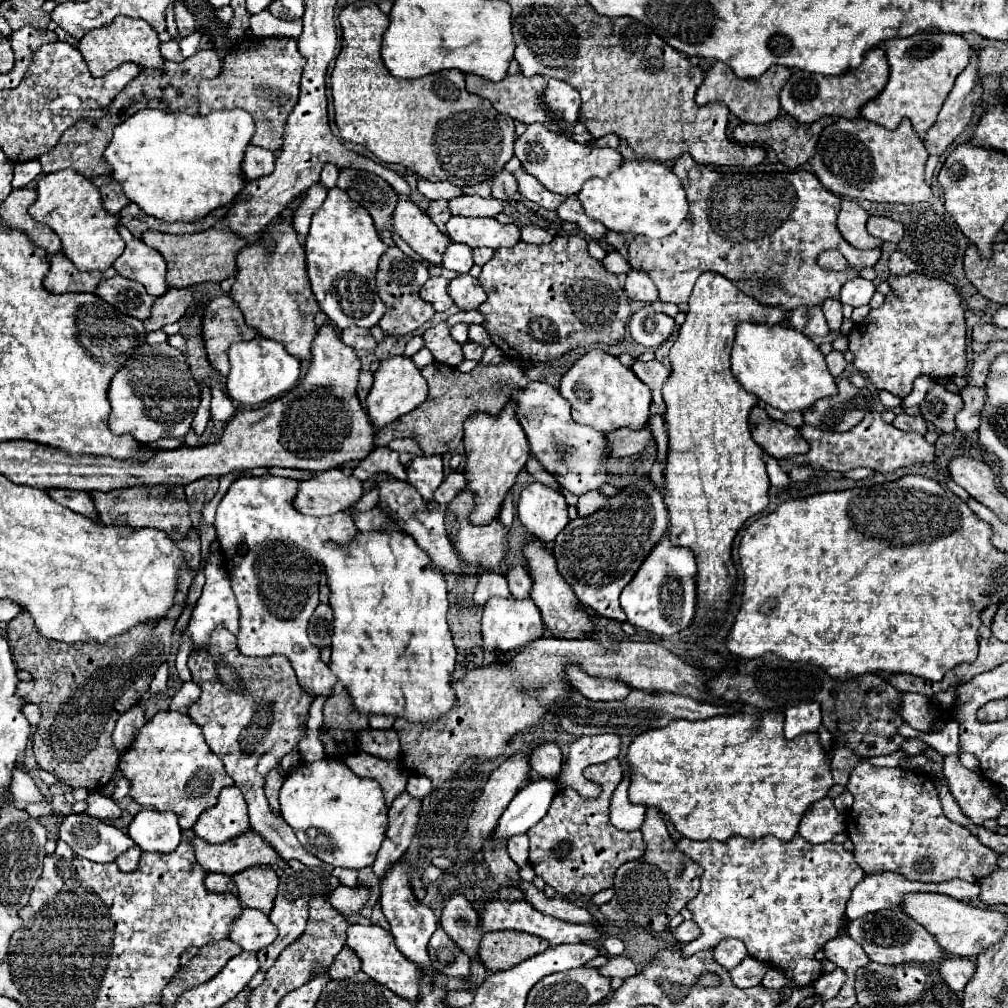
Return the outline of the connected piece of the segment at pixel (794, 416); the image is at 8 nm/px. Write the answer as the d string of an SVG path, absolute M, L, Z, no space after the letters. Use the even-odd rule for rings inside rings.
M765 405L765 411L775 421L781 421L781 423L787 423L787 425L793 425L793 427L801 427L803 425L803 415L801 413L783 413L783 411L777 411L777 409L769 407L769 405Z

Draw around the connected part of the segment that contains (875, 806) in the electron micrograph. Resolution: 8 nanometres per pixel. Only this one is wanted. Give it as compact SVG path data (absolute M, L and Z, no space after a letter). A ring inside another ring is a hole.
M869 759L861 761L861 765L851 773L851 781L847 785L847 791L855 797L853 809L847 815L847 835L855 845L855 861L865 873L881 873L881 871L899 871L901 875L915 879L915 881L931 881L941 883L947 879L965 879L977 883L979 879L987 877L991 871L997 869L997 853L987 849L979 843L977 837L973 837L965 827L951 823L941 809L939 795L935 791L935 785L929 777L923 779L909 779L911 771L905 771L901 767L897 769L879 769L871 767ZM929 859L931 869L919 871L919 863Z

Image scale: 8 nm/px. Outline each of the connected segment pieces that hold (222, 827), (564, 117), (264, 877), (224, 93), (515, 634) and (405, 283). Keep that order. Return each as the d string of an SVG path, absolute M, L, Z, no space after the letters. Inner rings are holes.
M237 787L223 789L217 805L201 813L199 821L193 825L193 833L211 845L239 837L245 829L249 829L247 803Z
M549 79L549 89L545 91L545 107L549 115L561 125L565 133L573 133L573 127L579 117L579 93L561 79Z
M253 867L233 875L233 879L235 879L239 901L243 907L259 909L265 915L271 913L273 901L277 897L277 885L279 885L279 877L273 869Z
M266 37L249 38L241 42L235 51L225 55L219 77L204 79L199 83L199 115L207 115L215 109L243 109L253 115L257 125L251 145L281 151L285 121L299 99L299 79L305 59L297 49L297 39ZM267 93L285 97L285 103L265 97Z
M491 597L491 601L483 607L483 643L491 653L521 649L523 645L543 637L545 625L541 621L541 613L531 599L515 599L515 597Z
M393 245L381 255L379 271L377 271L377 291L387 307L385 315L379 321L385 335L407 335L435 315L433 307L419 297L419 289L427 279L429 279L429 269L421 261L407 257L399 247Z

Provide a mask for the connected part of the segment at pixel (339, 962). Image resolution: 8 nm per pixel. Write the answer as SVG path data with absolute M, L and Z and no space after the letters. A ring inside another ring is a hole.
M345 947L345 949L341 949L341 953L335 957L333 965L329 967L329 977L331 979L353 977L359 969L361 969L361 961L359 961L357 953L353 953L353 949Z

